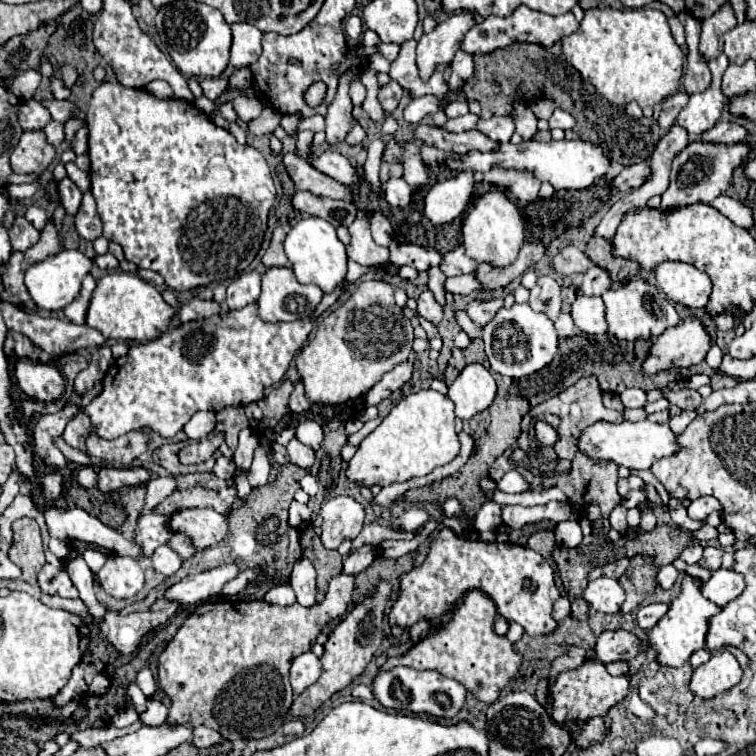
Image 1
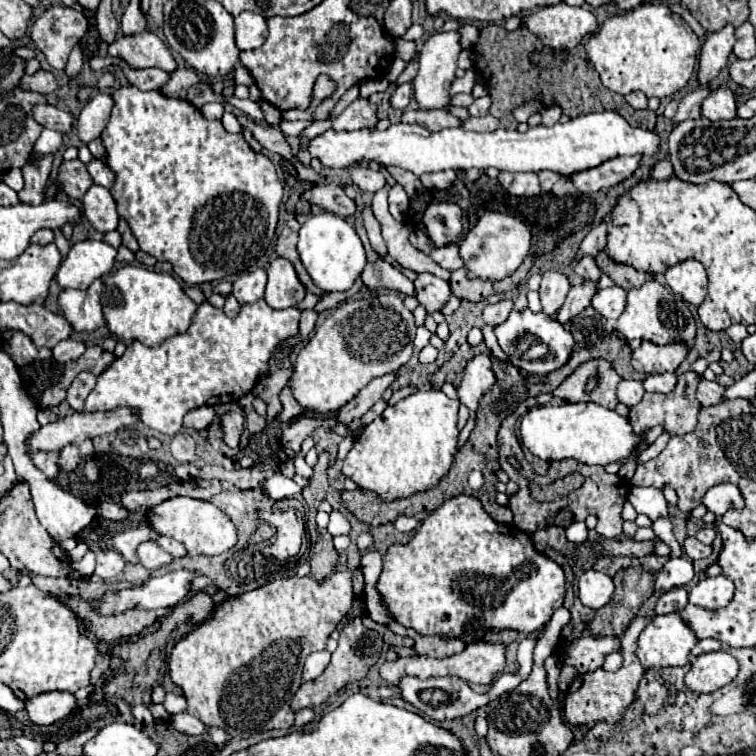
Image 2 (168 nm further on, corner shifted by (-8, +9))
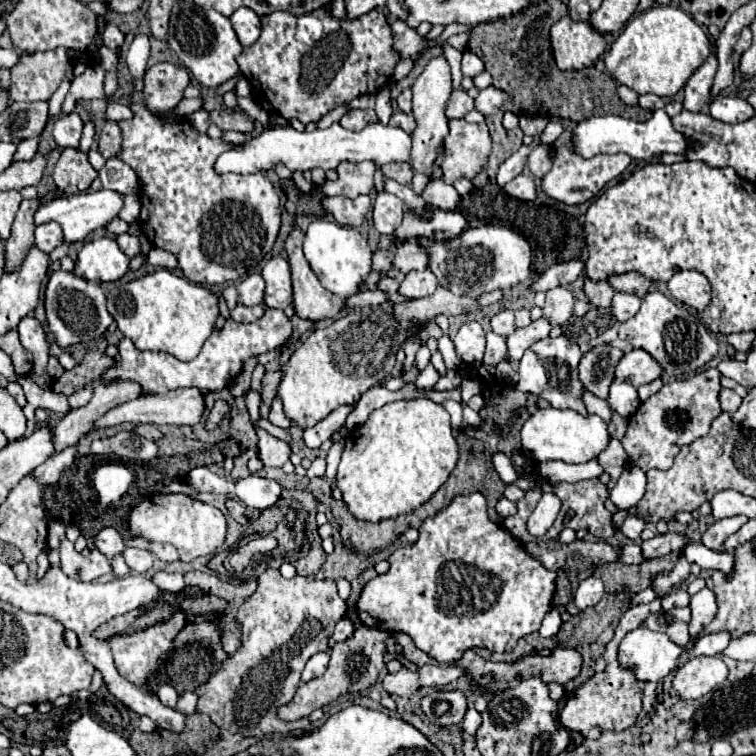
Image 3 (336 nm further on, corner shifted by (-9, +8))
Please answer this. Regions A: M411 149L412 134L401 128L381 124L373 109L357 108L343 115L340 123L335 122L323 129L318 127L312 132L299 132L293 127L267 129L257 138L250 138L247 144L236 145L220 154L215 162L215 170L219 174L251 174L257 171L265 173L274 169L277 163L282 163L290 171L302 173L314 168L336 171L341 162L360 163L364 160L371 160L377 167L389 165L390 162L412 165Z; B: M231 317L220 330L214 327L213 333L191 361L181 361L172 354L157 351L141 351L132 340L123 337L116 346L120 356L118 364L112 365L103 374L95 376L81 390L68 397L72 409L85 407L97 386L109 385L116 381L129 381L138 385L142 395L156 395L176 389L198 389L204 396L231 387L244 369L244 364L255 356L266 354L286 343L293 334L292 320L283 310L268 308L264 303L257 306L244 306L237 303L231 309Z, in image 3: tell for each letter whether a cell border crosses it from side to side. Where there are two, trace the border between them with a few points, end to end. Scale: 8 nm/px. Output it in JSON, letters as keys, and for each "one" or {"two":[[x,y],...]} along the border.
{"A":{"two":[[377,121],[369,122],[358,130],[348,129],[339,123]]},"B":{"two":[[266,307],[260,316],[252,322],[237,322],[230,318]]}}

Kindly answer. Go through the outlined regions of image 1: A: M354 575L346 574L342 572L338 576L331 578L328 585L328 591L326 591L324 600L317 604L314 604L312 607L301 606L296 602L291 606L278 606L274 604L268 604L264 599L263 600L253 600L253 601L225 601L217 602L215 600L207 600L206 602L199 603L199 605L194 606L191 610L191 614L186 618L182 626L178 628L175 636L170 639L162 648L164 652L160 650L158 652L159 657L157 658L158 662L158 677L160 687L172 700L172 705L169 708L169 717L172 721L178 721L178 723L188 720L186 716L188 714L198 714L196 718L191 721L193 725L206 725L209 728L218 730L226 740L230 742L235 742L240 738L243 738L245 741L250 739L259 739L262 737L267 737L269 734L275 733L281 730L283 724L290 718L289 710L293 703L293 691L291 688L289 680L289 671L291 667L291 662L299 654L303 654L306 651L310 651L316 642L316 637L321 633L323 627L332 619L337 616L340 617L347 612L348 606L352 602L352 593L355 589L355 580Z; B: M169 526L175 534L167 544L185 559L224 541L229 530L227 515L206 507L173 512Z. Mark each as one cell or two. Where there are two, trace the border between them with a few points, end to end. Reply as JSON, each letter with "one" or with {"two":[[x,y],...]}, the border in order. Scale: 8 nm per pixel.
{"A":"one","B":{"two":[[175,533],[185,533],[197,550]]}}

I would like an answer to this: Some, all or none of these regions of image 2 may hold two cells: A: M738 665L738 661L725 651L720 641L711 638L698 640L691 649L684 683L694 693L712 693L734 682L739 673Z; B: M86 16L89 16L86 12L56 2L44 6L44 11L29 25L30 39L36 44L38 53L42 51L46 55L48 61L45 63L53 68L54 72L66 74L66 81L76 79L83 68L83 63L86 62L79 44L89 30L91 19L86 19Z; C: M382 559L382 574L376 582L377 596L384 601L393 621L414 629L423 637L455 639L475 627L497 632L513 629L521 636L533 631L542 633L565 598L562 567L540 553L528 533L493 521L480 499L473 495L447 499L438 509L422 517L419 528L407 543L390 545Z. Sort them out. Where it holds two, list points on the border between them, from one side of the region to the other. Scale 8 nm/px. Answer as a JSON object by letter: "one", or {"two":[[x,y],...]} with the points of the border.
{"A":{"two":[[723,649],[703,652],[691,659]]},"B":{"two":[[78,44],[69,52],[61,71]]},"C":"one"}

